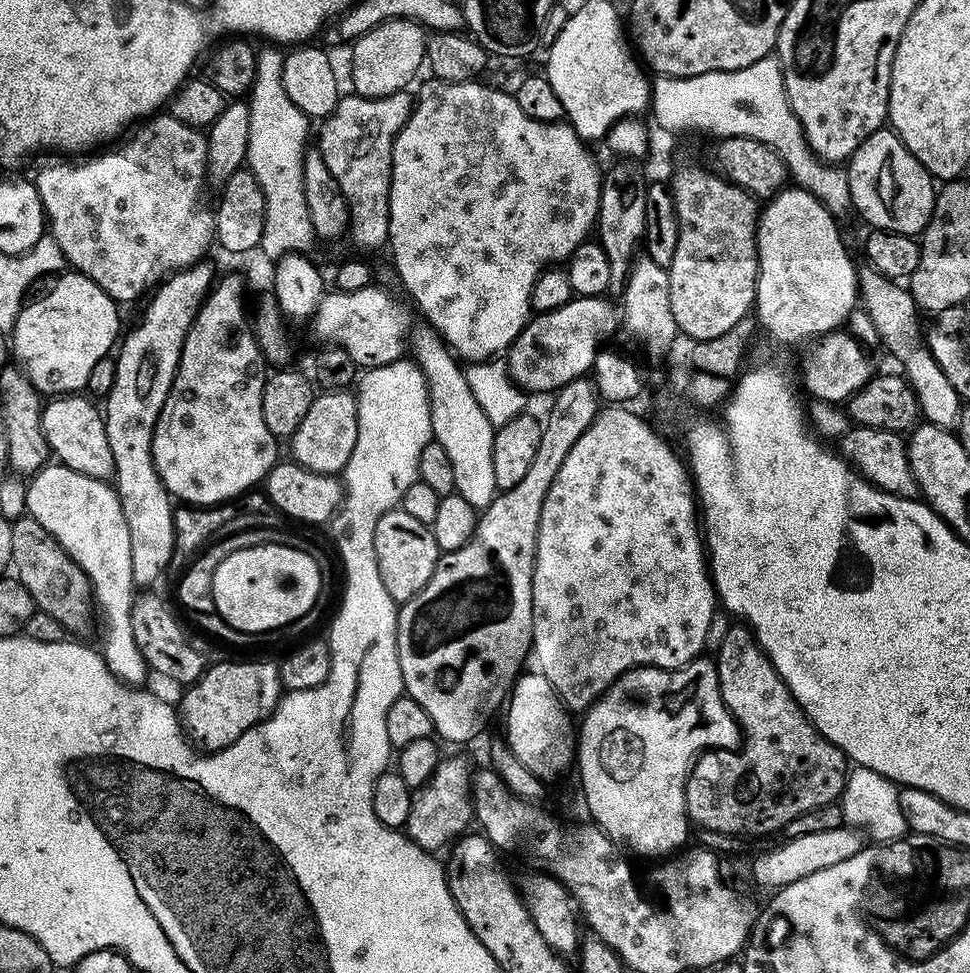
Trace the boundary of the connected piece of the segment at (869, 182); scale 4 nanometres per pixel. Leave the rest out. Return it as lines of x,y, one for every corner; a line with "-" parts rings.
891,127
870,134
847,161
846,171
855,211
860,211
861,218
869,220
873,229
907,236
923,233
936,201
937,189
932,188
934,177
910,154

